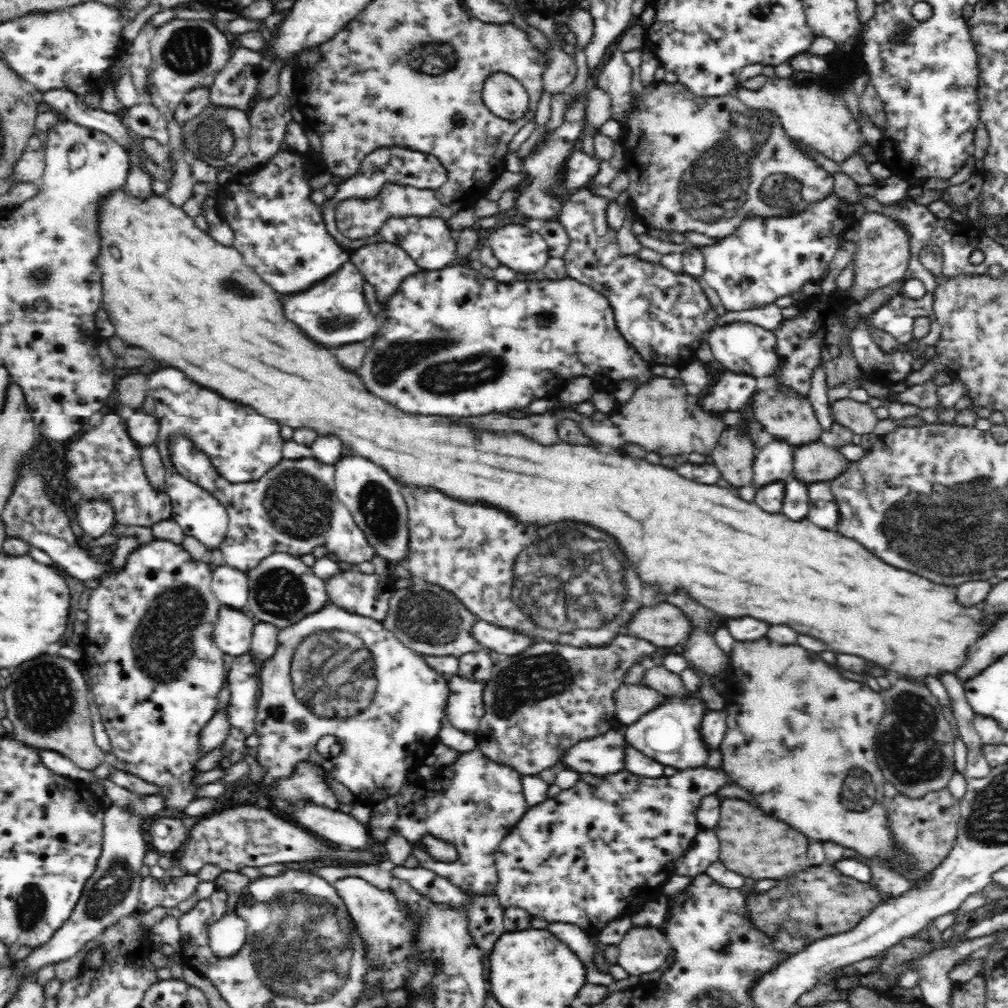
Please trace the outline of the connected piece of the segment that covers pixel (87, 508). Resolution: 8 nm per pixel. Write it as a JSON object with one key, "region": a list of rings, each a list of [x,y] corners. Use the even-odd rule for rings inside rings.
{"region":[[[106,501],[84,502],[77,509],[76,521],[85,539],[98,539],[114,526],[114,511]]]}

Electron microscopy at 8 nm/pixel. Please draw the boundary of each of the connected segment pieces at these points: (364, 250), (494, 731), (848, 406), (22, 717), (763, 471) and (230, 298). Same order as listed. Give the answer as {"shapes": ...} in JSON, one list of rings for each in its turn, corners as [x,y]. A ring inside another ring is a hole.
{"shapes":[[[[387,242],[361,245],[351,252],[350,260],[375,288],[379,303],[386,302],[407,276],[421,271],[400,245]]],[[[616,634],[606,646],[572,646],[540,641],[514,656],[501,657],[494,663],[491,677],[485,682],[484,716],[474,734],[476,748],[486,758],[508,764],[522,775],[536,775],[546,768],[557,768],[556,756],[572,748],[576,740],[588,740],[588,736],[600,736],[616,729],[619,720],[615,692],[624,682],[628,668],[640,656],[651,656],[658,649],[640,636]]],[[[849,397],[836,400],[830,406],[830,415],[834,423],[851,428],[856,434],[868,434],[874,431],[874,426],[880,419],[867,403],[858,403]]],[[[42,654],[10,671],[7,682],[3,683],[3,702],[7,707],[7,718],[13,724],[16,740],[24,741],[24,744],[30,744],[36,748],[58,752],[74,762],[78,768],[93,771],[104,763],[106,752],[102,751],[94,741],[92,712],[89,709],[90,690],[81,671],[79,663],[68,658]]],[[[775,438],[761,450],[756,450],[753,462],[753,481],[756,487],[788,480],[794,476],[794,453],[797,446]]],[[[118,190],[112,192],[110,196],[104,196],[104,200],[100,200],[99,236],[100,248],[97,264],[102,270],[101,287],[104,288],[104,310],[108,312],[109,320],[112,320],[112,324],[116,326],[116,334],[126,344],[144,348],[146,352],[150,352],[150,356],[154,360],[164,360],[164,362],[168,362],[168,366],[188,372],[188,376],[192,376],[192,380],[200,380],[200,384],[204,384],[204,388],[216,388],[216,392],[220,392],[222,396],[228,396],[228,400],[240,400],[242,404],[252,406],[258,414],[278,420],[280,426],[312,428],[320,436],[326,436],[326,434],[338,436],[346,448],[350,448],[358,456],[364,456],[379,465],[390,477],[392,477],[392,472],[400,472],[400,476],[404,476],[404,480],[412,480],[412,484],[440,484],[440,488],[444,488],[444,492],[452,492],[452,496],[484,496],[484,500],[492,500],[492,504],[504,504],[504,508],[512,508],[512,512],[516,512],[516,516],[524,516],[524,520],[536,520],[536,524],[540,524],[540,526],[570,520],[570,522],[594,526],[602,532],[612,532],[612,536],[616,536],[616,540],[620,540],[620,544],[624,544],[624,556],[634,562],[634,566],[638,570],[638,578],[646,586],[654,586],[664,596],[668,596],[680,588],[680,590],[688,592],[688,596],[692,596],[694,602],[714,610],[720,616],[730,616],[730,618],[752,616],[752,618],[764,620],[768,624],[786,624],[786,626],[792,626],[794,630],[798,628],[796,632],[800,632],[800,634],[808,634],[808,636],[816,636],[816,638],[824,640],[830,646],[830,650],[834,650],[834,652],[862,656],[866,660],[876,662],[878,666],[882,666],[886,670],[918,678],[918,682],[928,674],[938,676],[940,672],[956,672],[966,662],[966,648],[970,644],[974,644],[976,638],[980,638],[986,628],[990,628],[988,624],[984,624],[984,626],[980,624],[980,620],[984,620],[984,614],[978,608],[962,608],[956,602],[954,588],[934,584],[912,572],[888,566],[880,558],[876,558],[872,552],[868,552],[866,547],[857,540],[839,533],[836,534],[837,531],[822,530],[816,524],[812,524],[810,520],[792,522],[792,520],[786,520],[784,514],[768,514],[760,506],[738,498],[736,494],[732,494],[726,488],[698,484],[698,482],[680,478],[680,474],[676,470],[670,470],[666,466],[650,464],[640,458],[634,460],[630,456],[596,452],[596,448],[568,448],[568,444],[564,444],[564,442],[558,442],[554,446],[540,446],[538,442],[528,440],[526,436],[504,436],[504,434],[486,432],[482,428],[480,428],[480,436],[472,436],[472,432],[468,432],[468,428],[472,428],[470,424],[466,424],[466,422],[454,424],[450,418],[442,418],[442,416],[400,416],[400,412],[396,412],[395,407],[388,406],[387,402],[386,404],[380,402],[378,398],[374,400],[372,396],[368,396],[370,392],[364,392],[365,384],[360,384],[360,376],[356,376],[350,370],[344,370],[344,366],[332,356],[332,352],[328,352],[328,348],[316,348],[314,340],[310,340],[302,332],[296,332],[296,324],[292,324],[290,320],[284,320],[284,312],[280,312],[280,306],[276,306],[276,304],[280,304],[277,292],[245,263],[240,252],[231,245],[220,244],[212,239],[208,232],[198,230],[194,226],[192,218],[184,213],[182,207],[172,206],[167,196],[152,194],[146,200],[140,200],[136,199],[136,196],[128,195],[126,190]]]]}

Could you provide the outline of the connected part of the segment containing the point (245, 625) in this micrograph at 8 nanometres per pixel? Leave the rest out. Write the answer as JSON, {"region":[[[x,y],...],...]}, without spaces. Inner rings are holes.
{"region":[[[221,605],[212,636],[223,653],[236,657],[251,652],[253,628],[254,622],[247,611]]]}

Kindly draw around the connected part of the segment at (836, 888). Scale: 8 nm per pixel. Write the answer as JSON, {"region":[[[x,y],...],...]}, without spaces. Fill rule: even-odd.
{"region":[[[824,864],[824,866],[804,868],[802,872],[790,876],[790,878],[782,878],[767,892],[749,895],[747,912],[752,924],[764,932],[764,935],[775,937],[783,929],[792,939],[801,941],[803,946],[808,948],[808,945],[814,941],[853,929],[865,916],[868,916],[868,913],[872,912],[873,908],[880,904],[882,900],[880,895],[881,893],[874,886],[845,876],[843,872],[838,872],[835,866]]]}

